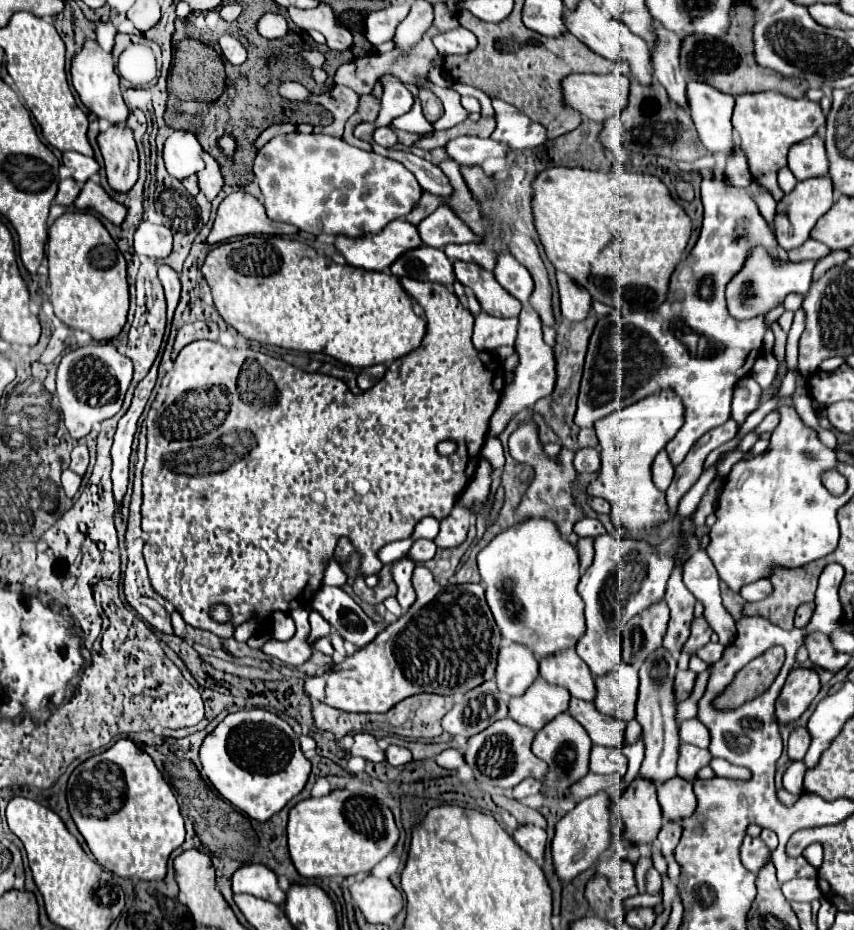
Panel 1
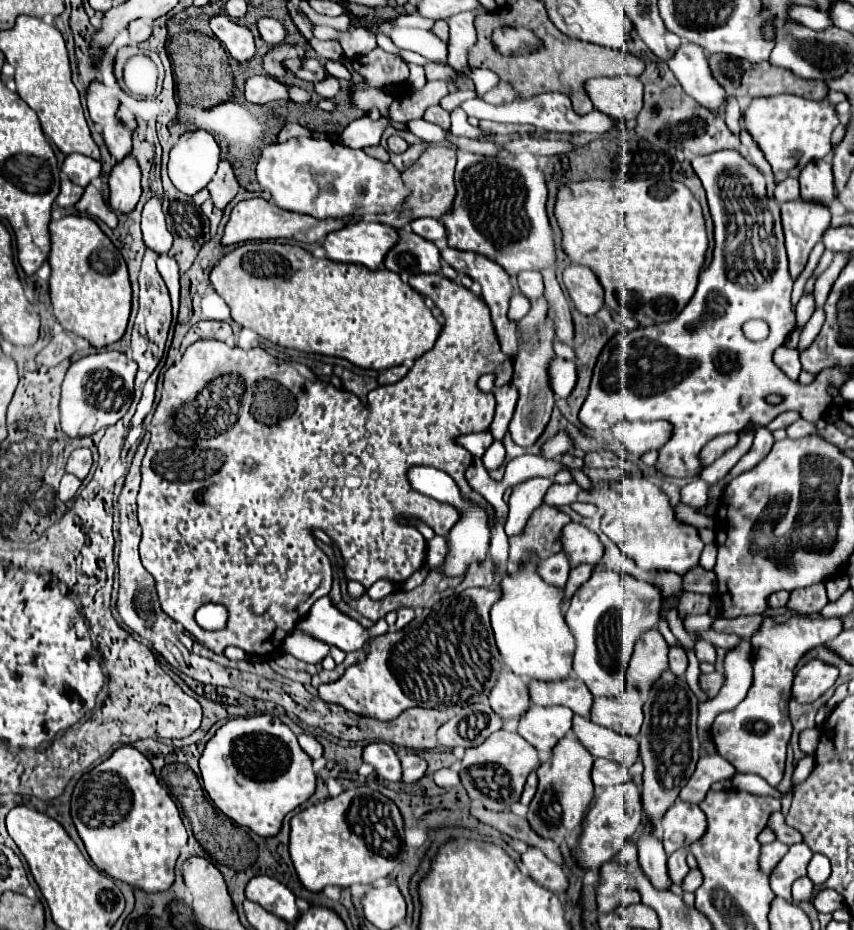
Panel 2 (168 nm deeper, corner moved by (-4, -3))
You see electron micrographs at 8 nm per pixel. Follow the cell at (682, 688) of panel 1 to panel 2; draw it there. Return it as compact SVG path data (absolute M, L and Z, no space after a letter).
M723 672L701 674L701 678L699 678L699 684L701 684L701 688L703 688L703 690L705 690L705 692L707 692L711 698L719 694L719 690L721 690L723 682L725 682L725 674L723 674Z

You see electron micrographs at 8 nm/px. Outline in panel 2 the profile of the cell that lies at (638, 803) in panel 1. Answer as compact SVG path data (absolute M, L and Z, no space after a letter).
M641 828L641 838L637 842L637 848L639 848L639 864L649 882L653 884L653 888L669 890L671 878L667 872L667 854L657 834L647 834L647 830Z

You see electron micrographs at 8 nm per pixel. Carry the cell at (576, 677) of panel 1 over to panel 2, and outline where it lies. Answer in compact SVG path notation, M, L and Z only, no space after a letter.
M567 678L563 682L533 682L527 684L531 702L537 706L567 706L573 714L583 718L589 716L591 710L591 692L583 688L583 682L577 678Z

